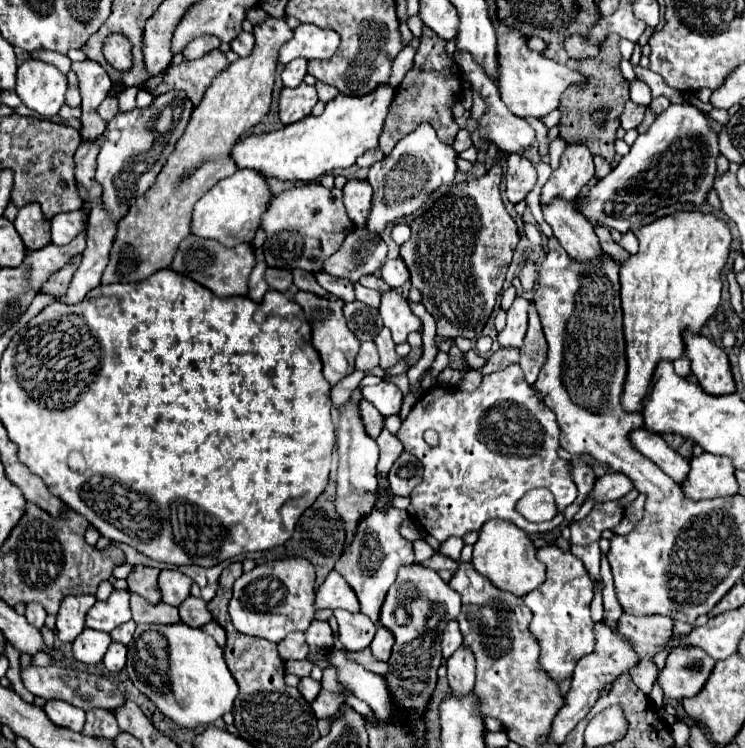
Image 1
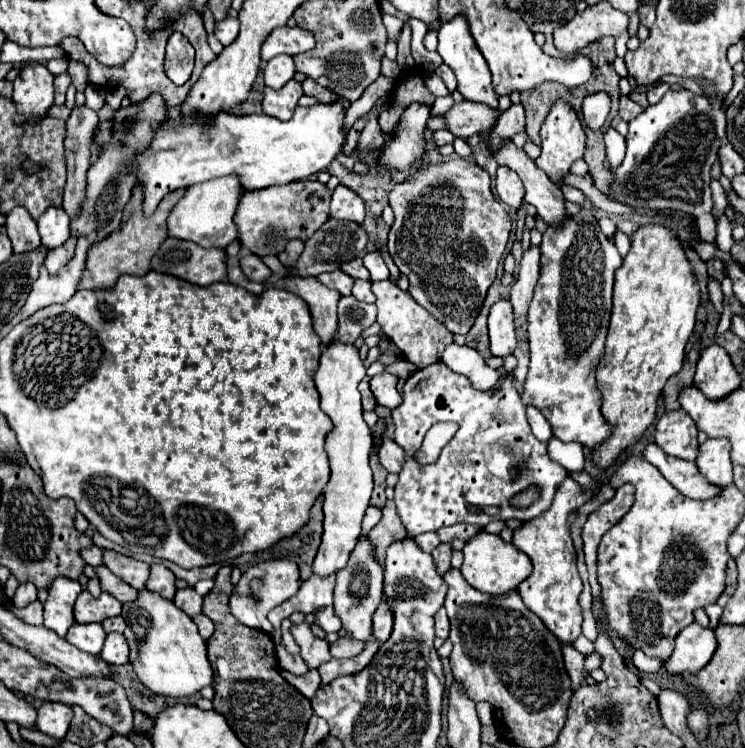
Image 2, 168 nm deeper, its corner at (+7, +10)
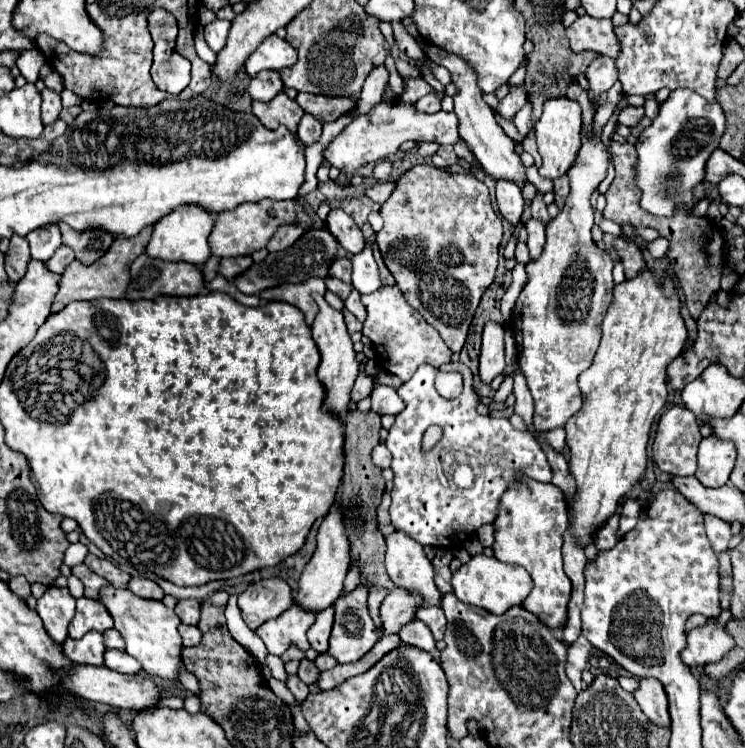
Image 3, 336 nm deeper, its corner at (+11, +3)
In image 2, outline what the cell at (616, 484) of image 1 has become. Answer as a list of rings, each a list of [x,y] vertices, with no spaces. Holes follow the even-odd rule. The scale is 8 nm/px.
[[[569,476],[565,480],[565,484],[561,484],[561,488],[557,490],[553,508],[549,508],[549,512],[545,512],[545,516],[525,522],[513,534],[513,544],[519,550],[523,550],[533,562],[533,574],[519,584],[517,592],[521,594],[525,606],[543,620],[547,630],[563,646],[573,644],[581,636],[581,622],[583,622],[581,604],[579,604],[583,584],[581,584],[581,576],[577,572],[577,554],[575,554],[569,530],[567,530],[567,516],[569,516],[569,512],[581,508],[587,500],[591,500],[591,496],[593,496],[591,490],[583,490]]]

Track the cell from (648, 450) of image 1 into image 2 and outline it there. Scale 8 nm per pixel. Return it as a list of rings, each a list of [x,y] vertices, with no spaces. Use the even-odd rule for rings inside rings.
[[[655,442],[645,446],[643,456],[647,462],[657,466],[659,472],[663,472],[663,476],[677,490],[681,490],[681,494],[685,494],[689,498],[705,500],[705,498],[713,498],[713,496],[717,496],[717,492],[721,492],[721,488],[713,488],[705,478],[699,476],[697,466],[693,462],[665,454],[661,448],[657,448]]]

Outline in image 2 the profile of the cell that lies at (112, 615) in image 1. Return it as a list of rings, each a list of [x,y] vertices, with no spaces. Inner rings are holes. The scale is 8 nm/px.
[[[83,590],[75,602],[75,620],[79,624],[89,622],[103,622],[105,618],[119,616],[123,610],[123,604],[113,598],[109,592],[101,592],[99,598],[93,598],[87,590]]]

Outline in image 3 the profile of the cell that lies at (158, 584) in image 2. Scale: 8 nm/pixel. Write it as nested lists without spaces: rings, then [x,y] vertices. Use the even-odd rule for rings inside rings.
[[[133,577],[133,579],[129,581],[127,589],[133,591],[135,595],[143,597],[143,599],[155,599],[155,601],[161,601],[161,599],[163,599],[161,587],[159,587],[155,581],[147,579],[147,577]]]

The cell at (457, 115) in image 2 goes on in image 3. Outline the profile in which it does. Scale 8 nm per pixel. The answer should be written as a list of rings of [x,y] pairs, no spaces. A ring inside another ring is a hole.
[[[397,99],[395,103],[379,103],[369,113],[359,115],[349,125],[345,125],[345,129],[325,147],[323,159],[337,167],[341,173],[353,175],[359,167],[375,163],[391,153],[397,153],[399,145],[409,139],[417,143],[435,141],[441,145],[453,145],[459,141],[457,115],[445,111],[437,111],[433,115],[419,113],[413,103],[403,103],[401,99]]]

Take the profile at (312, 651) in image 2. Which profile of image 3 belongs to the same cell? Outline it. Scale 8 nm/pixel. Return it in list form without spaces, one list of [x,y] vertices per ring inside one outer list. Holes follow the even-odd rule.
[[[301,659],[301,667],[299,667],[297,677],[299,677],[305,685],[311,685],[311,683],[317,683],[317,679],[319,679],[319,671],[317,671],[317,667],[313,665],[313,661],[309,661],[309,659]]]

